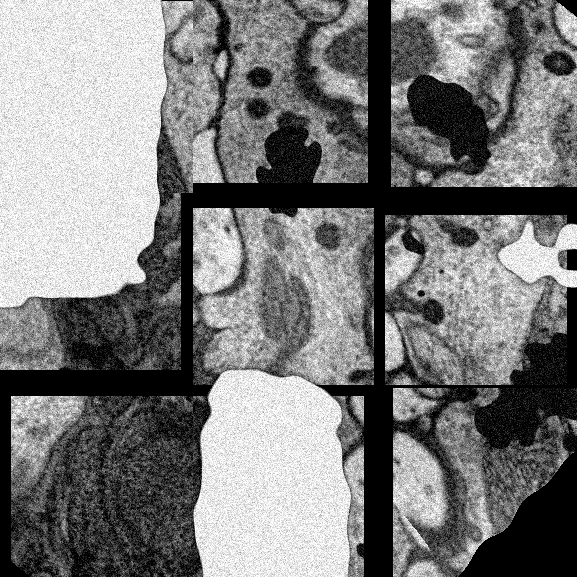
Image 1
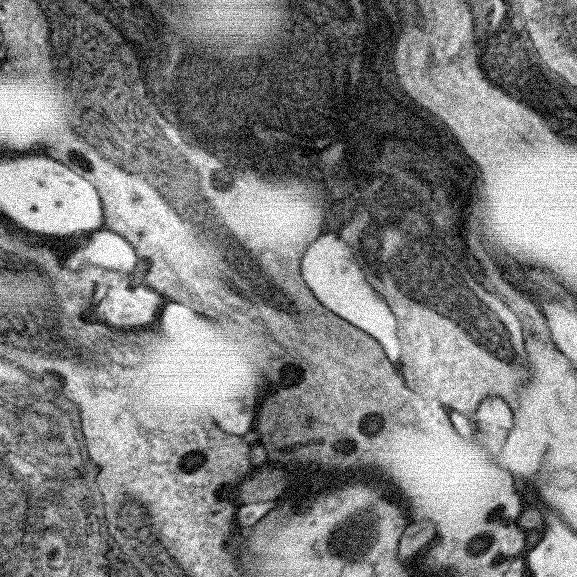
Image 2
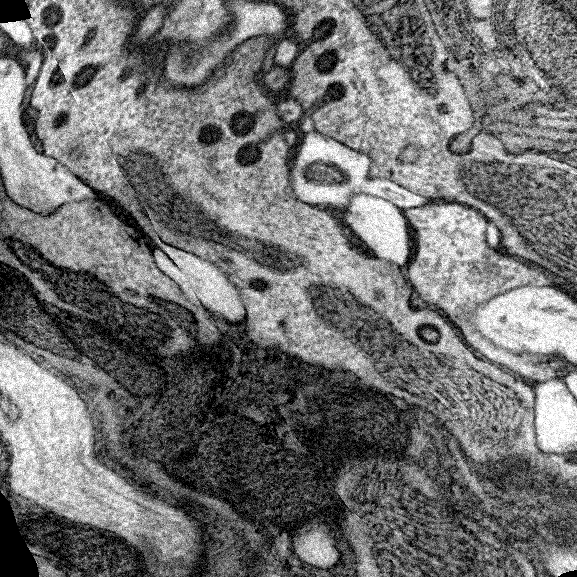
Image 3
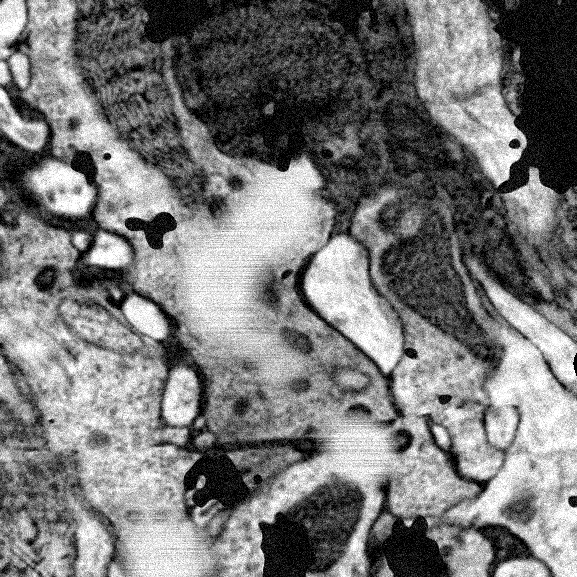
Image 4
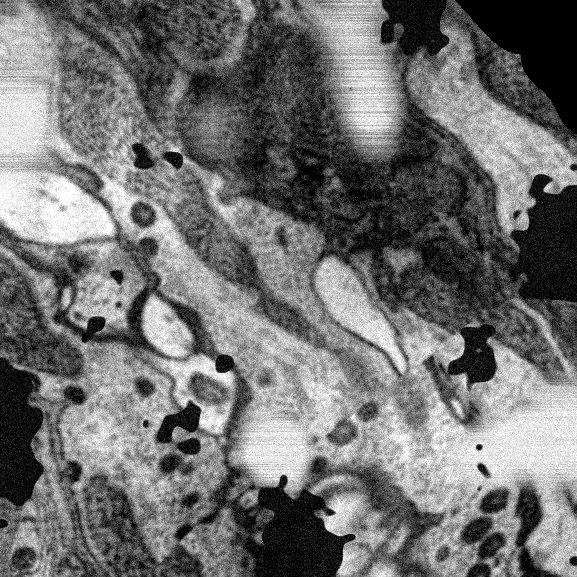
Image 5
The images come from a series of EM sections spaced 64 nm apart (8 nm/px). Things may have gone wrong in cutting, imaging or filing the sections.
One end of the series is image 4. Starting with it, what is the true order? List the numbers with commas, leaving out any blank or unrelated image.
4, 1, 2, 5, 3

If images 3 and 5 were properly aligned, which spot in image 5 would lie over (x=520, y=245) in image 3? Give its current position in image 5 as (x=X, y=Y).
(x=36, y=285)

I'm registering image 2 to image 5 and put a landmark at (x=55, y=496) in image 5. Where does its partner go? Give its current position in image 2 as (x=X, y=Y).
(x=83, y=493)

